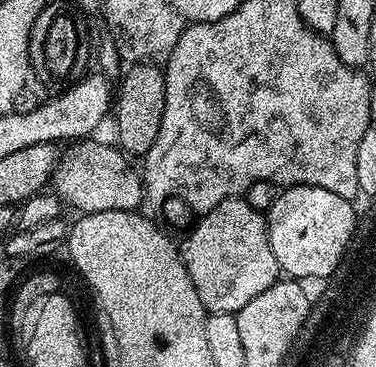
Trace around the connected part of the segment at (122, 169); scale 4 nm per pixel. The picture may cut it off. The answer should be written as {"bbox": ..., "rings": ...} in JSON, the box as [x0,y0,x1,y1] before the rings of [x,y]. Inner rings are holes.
{"bbox":[51,139,143,214],"rings":[[[97,139],[74,141],[60,154],[57,169],[53,172],[51,189],[66,206],[78,209],[78,214],[99,211],[119,211],[142,208],[143,177],[133,170],[134,162],[120,148],[104,145]],[[113,148],[113,149],[112,149]],[[133,164],[133,165],[132,165]],[[69,204],[69,205],[68,205]]]}

